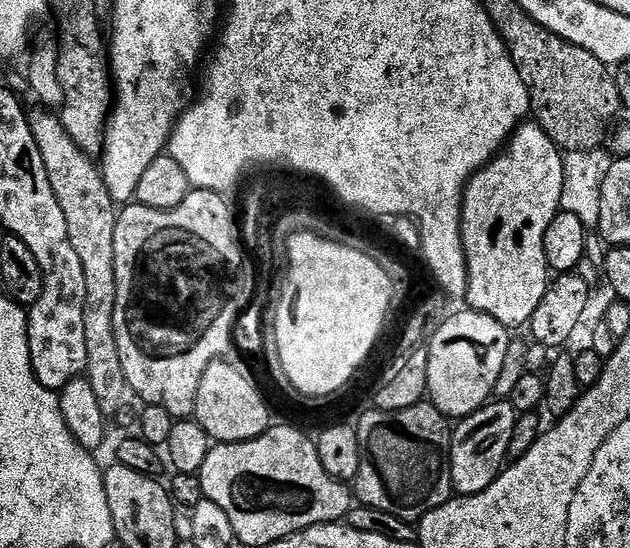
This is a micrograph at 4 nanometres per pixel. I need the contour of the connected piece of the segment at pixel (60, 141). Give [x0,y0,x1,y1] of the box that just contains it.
[27,106,129,416]

